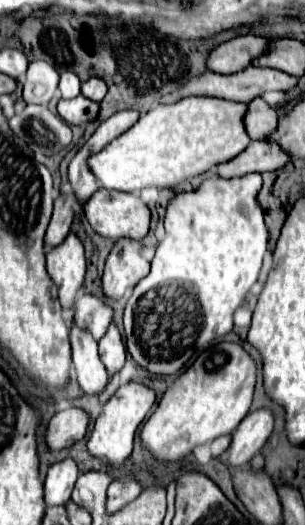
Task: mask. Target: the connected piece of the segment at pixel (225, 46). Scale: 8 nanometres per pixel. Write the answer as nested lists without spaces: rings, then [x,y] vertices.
[[[258,35],[234,37],[234,39],[218,45],[210,53],[208,67],[210,67],[210,71],[222,73],[222,75],[238,73],[238,71],[246,69],[248,65],[252,65],[254,59],[262,57],[270,49],[270,45],[272,45],[270,39],[258,37]]]

